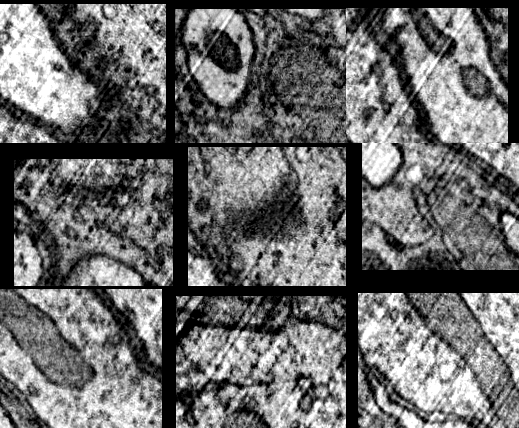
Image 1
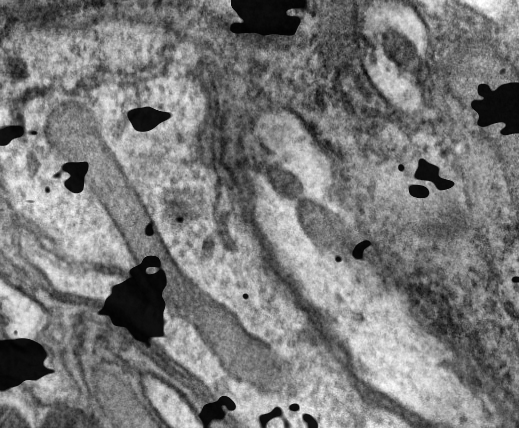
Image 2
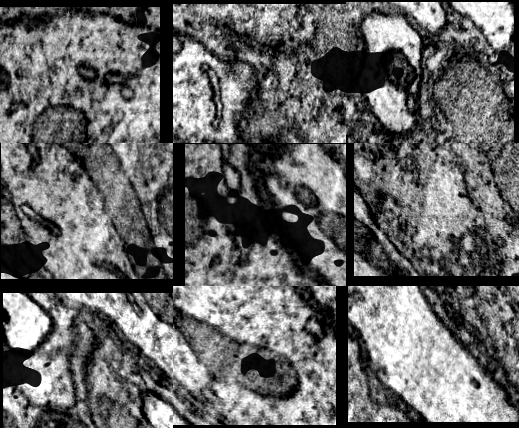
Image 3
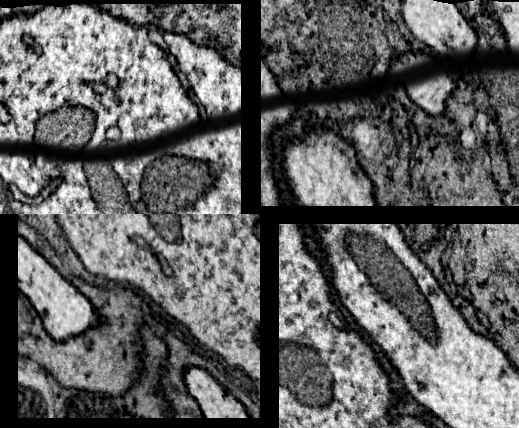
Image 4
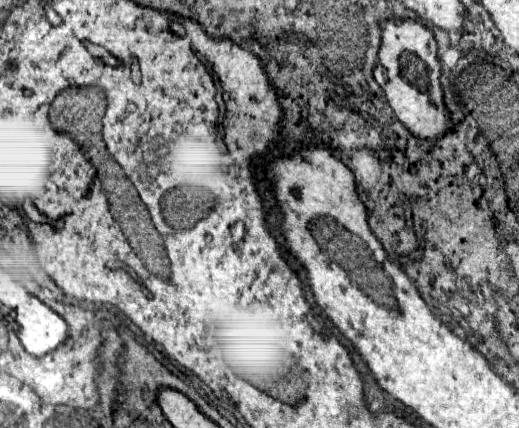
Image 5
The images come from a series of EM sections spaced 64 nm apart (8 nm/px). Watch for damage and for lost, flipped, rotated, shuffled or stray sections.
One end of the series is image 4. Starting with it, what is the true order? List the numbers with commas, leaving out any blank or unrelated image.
4, 5, 3, 2, 1

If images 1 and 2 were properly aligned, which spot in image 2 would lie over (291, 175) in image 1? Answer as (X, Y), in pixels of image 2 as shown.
(450, 171)

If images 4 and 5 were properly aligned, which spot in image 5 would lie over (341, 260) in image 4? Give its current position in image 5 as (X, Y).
(322, 258)

